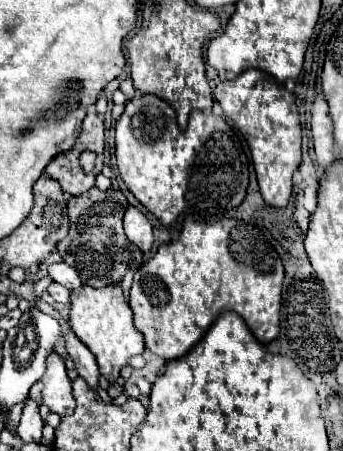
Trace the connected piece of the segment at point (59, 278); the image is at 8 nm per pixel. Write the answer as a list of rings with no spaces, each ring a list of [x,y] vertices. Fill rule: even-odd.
[[[58,262],[58,264],[48,266],[48,272],[50,272],[50,276],[54,278],[54,282],[66,286],[68,290],[78,290],[78,288],[82,286],[76,270],[74,270],[72,266],[66,266],[64,262]]]

